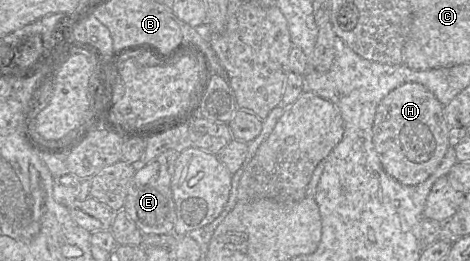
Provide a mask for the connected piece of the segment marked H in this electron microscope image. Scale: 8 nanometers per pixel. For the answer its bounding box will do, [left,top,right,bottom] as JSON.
[372,83,450,186]

